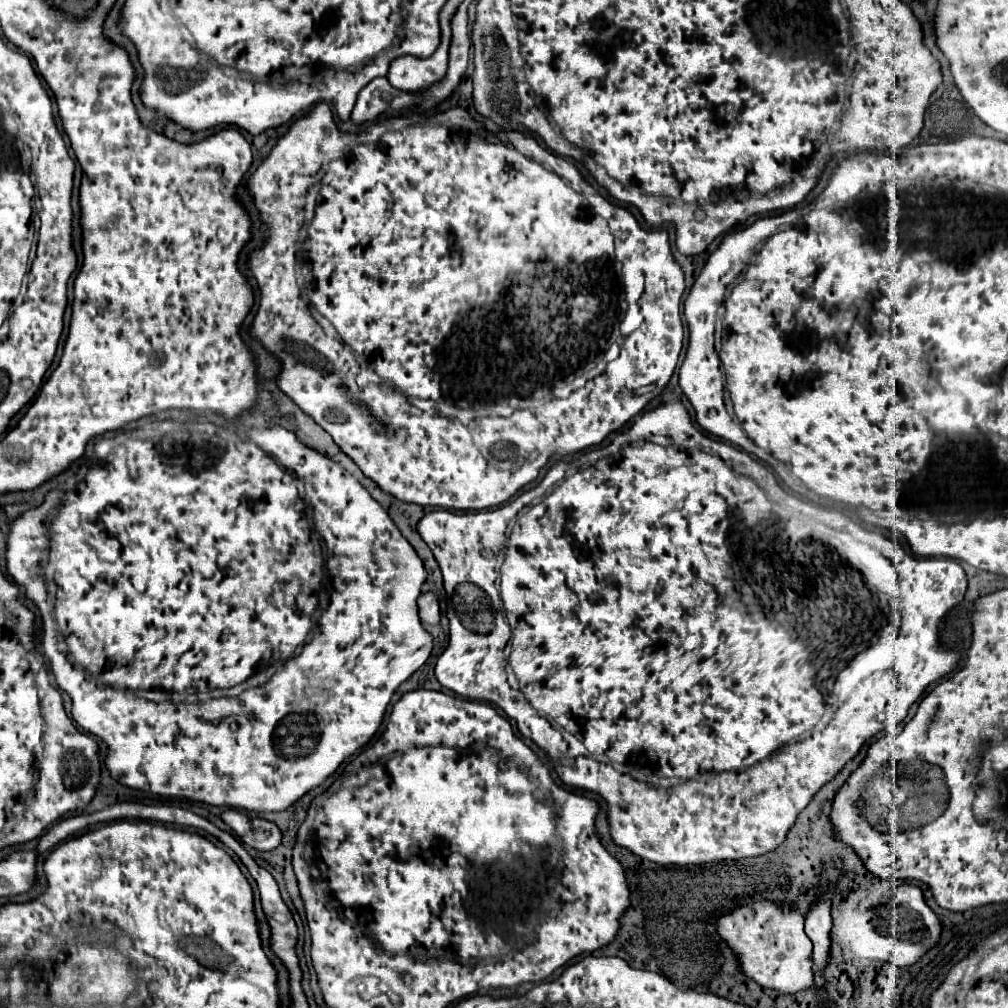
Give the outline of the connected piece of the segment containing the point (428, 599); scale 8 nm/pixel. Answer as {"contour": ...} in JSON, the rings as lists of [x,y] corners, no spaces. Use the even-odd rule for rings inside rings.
{"contour":[[[427,592],[419,596],[419,618],[423,624],[439,624],[439,604],[435,594]]]}

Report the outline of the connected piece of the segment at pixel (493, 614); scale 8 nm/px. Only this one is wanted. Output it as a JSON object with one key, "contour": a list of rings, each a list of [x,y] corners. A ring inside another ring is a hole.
{"contour":[[[671,402],[671,403],[670,403],[670,404],[669,404],[669,403],[665,403],[665,404],[662,404],[662,405],[660,405],[660,406],[658,406],[658,407],[657,407],[657,408],[655,408],[655,409],[653,409],[653,410],[650,410],[650,411],[647,411],[647,412],[645,412],[645,413],[644,413],[644,414],[642,414],[642,415],[641,415],[641,416],[640,416],[640,418],[639,418],[639,419],[638,419],[638,420],[637,420],[637,421],[636,421],[636,422],[635,422],[635,423],[634,423],[634,424],[633,424],[633,426],[631,426],[631,427],[630,427],[630,428],[629,428],[629,429],[627,429],[627,430],[625,430],[625,431],[623,431],[623,432],[621,432],[621,433],[619,433],[619,434],[618,434],[618,435],[617,435],[617,437],[616,437],[616,438],[615,438],[615,439],[614,439],[614,440],[613,440],[613,441],[612,441],[612,442],[611,442],[611,443],[610,443],[610,444],[609,444],[609,445],[607,445],[607,446],[604,446],[604,447],[599,447],[599,448],[597,448],[597,449],[595,449],[595,450],[594,450],[594,451],[591,451],[591,452],[590,452],[590,453],[588,453],[588,454],[584,454],[584,455],[582,455],[582,456],[581,456],[581,458],[579,458],[579,460],[581,460],[581,464],[579,464],[579,466],[581,466],[581,468],[577,468],[577,472],[575,472],[575,473],[574,473],[574,466],[571,466],[571,462],[557,462],[557,464],[555,464],[555,466],[553,466],[553,468],[549,468],[549,472],[547,472],[547,474],[545,474],[545,478],[543,478],[543,480],[541,480],[541,482],[539,482],[539,484],[537,484],[537,486],[535,486],[535,488],[531,488],[531,490],[527,490],[527,492],[523,492],[523,494],[521,494],[521,496],[519,496],[519,498],[515,498],[515,500],[513,500],[513,502],[509,502],[509,504],[505,504],[505,506],[501,506],[501,508],[495,508],[495,510],[481,510],[481,512],[467,512],[467,514],[455,514],[455,512],[449,512],[449,510],[433,510],[433,512],[427,512],[427,514],[425,514],[425,516],[423,516],[423,518],[421,518],[421,520],[419,520],[419,524],[417,524],[417,532],[419,532],[419,534],[421,534],[421,538],[423,538],[423,540],[425,540],[425,544],[427,544],[427,546],[429,546],[429,548],[431,548],[431,552],[433,552],[433,556],[435,556],[435,560],[437,560],[437,564],[439,564],[439,568],[441,568],[441,574],[443,574],[443,588],[445,588],[445,592],[447,592],[447,618],[449,618],[449,644],[447,644],[447,648],[445,648],[445,650],[443,650],[443,654],[441,654],[441,656],[439,656],[439,660],[437,660],[437,664],[435,664],[435,678],[437,678],[437,680],[439,680],[439,682],[441,682],[441,686],[445,686],[445,688],[449,688],[449,690],[451,690],[451,692],[455,692],[455,694],[459,694],[459,696],[463,696],[463,698],[469,698],[469,700],[479,700],[479,702],[483,702],[483,700],[485,700],[485,702],[489,702],[489,704],[497,704],[497,706],[499,706],[499,708],[501,708],[501,710],[503,710],[503,712],[505,712],[505,714],[507,714],[507,716],[509,716],[509,718],[511,718],[511,720],[515,720],[515,724],[517,724],[517,728],[519,728],[519,732],[521,732],[521,734],[523,734],[523,736],[525,736],[525,738],[531,738],[531,740],[533,740],[533,742],[535,742],[535,744],[537,744],[537,746],[539,746],[539,748],[541,748],[541,750],[545,750],[545,752],[547,752],[547,754],[549,754],[549,758],[551,758],[551,762],[553,762],[553,764],[555,764],[555,770],[557,770],[557,774],[559,774],[559,778],[561,778],[561,780],[563,780],[563,782],[565,782],[565,784],[567,784],[567,786],[573,786],[573,788],[581,788],[581,790],[589,790],[589,792],[597,792],[597,794],[599,794],[599,796],[601,796],[601,798],[603,798],[603,800],[605,800],[605,802],[607,802],[607,806],[609,806],[609,810],[607,810],[607,816],[609,816],[609,822],[611,822],[611,838],[613,838],[613,840],[615,840],[615,844],[619,844],[619,846],[625,846],[625,848],[627,848],[627,850],[631,850],[631,852],[633,852],[633,854],[637,854],[637,856],[639,856],[639,858],[647,858],[647,860],[651,860],[651,862],[657,862],[657,864],[675,864],[675,862],[677,862],[677,864],[705,864],[705,862],[719,862],[719,860],[735,860],[735,858],[753,858],[753,856],[761,856],[761,854],[765,854],[765,852],[771,852],[771,850],[775,850],[775,848],[777,848],[777,846],[781,846],[781,844],[783,844],[783,842],[785,842],[785,836],[787,836],[787,832],[789,832],[789,830],[791,830],[791,826],[793,826],[793,824],[795,824],[795,820],[797,820],[797,816],[799,816],[799,814],[801,814],[801,810],[803,810],[803,808],[805,808],[805,806],[807,806],[807,804],[809,804],[809,802],[811,802],[811,798],[813,798],[813,796],[815,796],[815,794],[817,794],[817,792],[819,792],[819,788],[821,788],[821,786],[823,786],[823,784],[827,784],[827,782],[829,782],[829,780],[831,780],[831,778],[833,778],[833,776],[835,776],[835,774],[837,774],[837,772],[839,772],[839,770],[841,770],[841,768],[843,768],[843,766],[845,766],[845,764],[847,764],[847,760],[851,760],[851,758],[853,758],[853,756],[855,756],[855,754],[857,754],[857,752],[859,752],[859,748],[861,748],[861,746],[863,746],[863,744],[865,744],[865,742],[867,742],[867,740],[869,740],[869,738],[873,738],[873,736],[875,736],[875,734],[877,734],[877,732],[881,732],[881,730],[883,730],[883,726],[885,726],[885,720],[887,720],[887,712],[891,712],[891,720],[894,720],[894,727],[895,727],[895,726],[896,726],[896,728],[897,728],[897,724],[898,724],[898,722],[903,722],[903,720],[905,720],[905,716],[907,716],[907,712],[909,712],[909,708],[911,708],[911,704],[913,704],[913,702],[915,702],[915,700],[917,700],[917,698],[919,698],[919,696],[921,696],[921,694],[923,694],[923,692],[925,692],[925,688],[927,688],[927,686],[929,686],[929,684],[931,684],[931,682],[935,682],[935,680],[939,680],[939,678],[941,678],[941,676],[945,676],[945,674],[947,674],[947,672],[949,672],[949,670],[951,670],[951,668],[953,668],[953,666],[955,666],[955,664],[957,664],[957,660],[959,660],[959,656],[957,656],[957,652],[951,652],[951,658],[949,658],[949,654],[947,654],[947,652],[945,652],[945,650],[941,650],[941,648],[939,648],[939,646],[937,646],[937,626],[939,626],[939,622],[941,622],[941,618],[945,618],[945,616],[947,616],[947,614],[949,614],[949,612],[951,612],[951,610],[953,610],[953,608],[955,608],[955,606],[959,606],[959,604],[961,604],[961,600],[963,600],[963,596],[965,596],[965,590],[967,590],[967,576],[965,576],[965,570],[963,570],[963,568],[961,568],[961,566],[959,566],[959,562],[955,562],[955,560],[951,560],[951,558],[915,558],[915,556],[909,556],[909,554],[907,554],[907,552],[905,552],[905,550],[903,550],[903,548],[901,548],[901,546],[899,546],[899,542],[895,542],[895,540],[891,540],[891,538],[885,538],[885,536],[883,536],[883,535],[881,535],[881,534],[880,534],[880,533],[878,533],[878,532],[876,532],[876,531],[869,531],[869,530],[867,530],[867,529],[865,529],[865,528],[864,528],[864,527],[863,527],[863,525],[862,525],[862,524],[861,524],[861,523],[858,523],[858,522],[855,522],[855,521],[854,521],[854,518],[855,518],[855,517],[857,517],[857,513],[856,513],[856,511],[855,511],[855,509],[856,509],[856,508],[855,508],[855,506],[849,506],[849,504],[843,504],[843,503],[831,503],[831,504],[829,504],[829,505],[830,505],[830,506],[829,506],[829,505],[828,505],[828,507],[827,507],[827,508],[826,508],[826,507],[825,507],[825,504],[824,504],[824,507],[823,507],[823,506],[820,506],[820,505],[818,505],[818,504],[816,504],[816,503],[813,503],[813,502],[811,502],[811,501],[806,501],[806,500],[805,500],[805,499],[803,499],[803,498],[801,498],[801,497],[799,497],[799,496],[797,496],[797,495],[794,495],[794,494],[792,494],[792,493],[790,493],[790,492],[788,492],[788,491],[787,491],[787,490],[786,490],[786,489],[784,489],[784,488],[783,488],[783,490],[785,490],[785,494],[787,494],[787,496],[783,496],[783,498],[771,498],[771,496],[769,496],[769,494],[767,494],[767,492],[765,492],[765,490],[763,490],[763,488],[761,488],[761,486],[759,486],[759,480],[751,480],[751,476],[749,476],[749,474],[747,474],[747,472],[737,472],[737,470],[733,470],[733,468],[729,468],[729,466],[727,466],[727,464],[731,464],[731,466],[735,466],[735,462],[737,462],[737,460],[739,460],[739,462],[741,462],[741,464],[743,464],[743,462],[745,462],[745,464],[747,464],[747,458],[749,458],[749,456],[747,456],[747,454],[745,454],[745,452],[743,452],[743,450],[737,450],[737,448],[733,448],[733,446],[729,446],[729,444],[725,444],[725,442],[715,442],[715,440],[711,440],[711,438],[707,438],[707,435],[705,435],[705,434],[703,434],[703,433],[702,433],[702,432],[701,432],[701,431],[700,431],[700,429],[698,429],[698,427],[697,427],[697,426],[696,426],[696,425],[695,425],[695,424],[694,424],[694,425],[693,425],[693,421],[692,421],[692,420],[691,420],[691,418],[690,418],[690,416],[689,416],[689,414],[688,414],[688,412],[687,412],[687,410],[686,410],[686,408],[685,408],[685,407],[684,407],[684,405],[683,405],[683,404],[682,404],[682,403],[677,403],[677,402]],[[659,435],[663,435],[663,436],[668,436],[668,437],[670,437],[670,438],[672,438],[672,439],[674,439],[674,440],[675,440],[675,442],[677,442],[677,444],[679,444],[679,446],[681,446],[681,448],[693,448],[693,450],[679,450],[679,448],[675,448],[675,446],[667,446],[667,448],[665,448],[665,446],[659,446],[659,444],[655,444],[655,442],[645,442],[645,440],[641,440],[641,438],[651,438],[651,436],[659,436]],[[527,504],[533,504],[533,506],[531,506],[531,508],[529,508],[529,510],[527,510],[527,512],[525,512],[525,514],[521,514],[521,516],[519,516],[519,518],[517,518],[517,522],[515,522],[515,526],[513,526],[513,528],[511,528],[511,534],[509,534],[509,536],[507,536],[507,540],[505,540],[505,530],[507,530],[507,526],[509,526],[509,522],[511,522],[511,518],[515,518],[515,516],[517,516],[517,512],[519,512],[519,510],[521,510],[521,508],[523,508],[523,506],[527,506]],[[839,516],[841,516],[841,518],[849,518],[849,520],[851,520],[851,522],[853,522],[853,524],[857,524],[857,530],[851,530],[851,532],[853,532],[853,534],[851,534],[851,532],[847,532],[847,528],[845,528],[845,524],[839,524],[839,522],[841,522],[841,520],[839,520]],[[865,530],[867,530],[867,542],[861,542],[861,540],[857,540],[857,538],[859,538],[859,536],[865,536]],[[503,542],[505,542],[505,560],[503,560],[503,564],[502,564],[502,566],[501,566],[501,569],[500,569],[500,595],[501,595],[501,598],[502,598],[502,601],[503,601],[503,604],[499,604],[499,590],[497,590],[497,586],[495,586],[495,580],[497,580],[497,576],[499,576],[499,572],[497,572],[497,570],[499,570],[499,568],[497,568],[497,566],[499,566],[499,562],[497,562],[497,560],[499,560],[499,550],[501,550],[501,548],[503,548]],[[862,568],[863,568],[863,572],[864,572],[864,576],[865,576],[865,579],[864,579],[864,581],[865,581],[865,583],[866,583],[866,584],[867,584],[867,585],[868,585],[868,586],[869,586],[869,587],[870,587],[870,588],[865,588],[865,586],[861,586],[861,582],[859,582],[859,576],[861,576],[861,573],[862,573]],[[495,606],[505,606],[505,618],[507,618],[507,619],[508,619],[508,622],[509,622],[509,623],[510,623],[510,624],[509,624],[509,626],[511,626],[511,632],[513,632],[513,642],[511,642],[511,638],[510,638],[510,640],[509,640],[509,636],[511,636],[511,632],[509,632],[509,628],[507,628],[507,624],[505,624],[505,620],[503,620],[503,608],[495,608]],[[555,724],[559,724],[559,726],[563,726],[563,728],[565,728],[565,730],[567,730],[567,732],[571,732],[571,734],[573,734],[573,736],[577,736],[577,740],[581,740],[581,742],[583,742],[583,744],[585,744],[585,748],[587,748],[587,750],[589,750],[589,756],[577,756],[577,758],[569,758],[569,742],[567,742],[567,740],[565,740],[565,738],[563,738],[563,732],[561,732],[561,728],[559,728],[559,726],[555,726]],[[655,776],[659,776],[659,778],[671,778],[671,776],[677,776],[677,778],[671,778],[671,780],[669,780],[669,784],[667,784],[667,786],[663,786],[663,784],[649,784],[649,782],[641,782],[641,780],[651,780],[651,778],[655,778]]]}

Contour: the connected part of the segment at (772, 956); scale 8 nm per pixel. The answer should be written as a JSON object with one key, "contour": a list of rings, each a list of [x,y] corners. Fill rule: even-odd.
{"contour":[[[749,904],[747,908],[739,908],[739,912],[731,912],[731,916],[723,916],[723,920],[719,920],[719,936],[727,938],[731,948],[739,952],[743,972],[747,972],[747,976],[751,976],[759,986],[777,990],[787,996],[809,990],[813,986],[811,958],[809,958],[811,940],[803,930],[803,918],[795,916],[795,912],[787,912],[785,908],[775,908],[775,904]]]}

